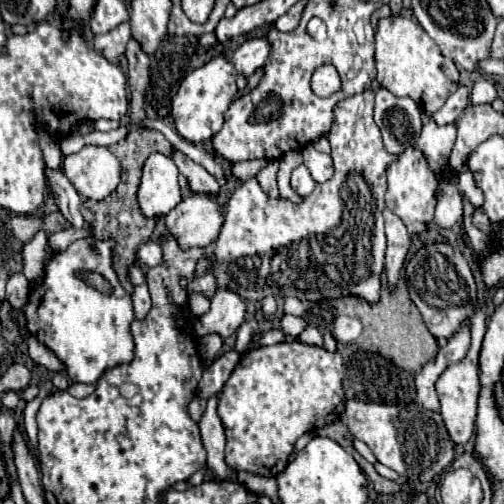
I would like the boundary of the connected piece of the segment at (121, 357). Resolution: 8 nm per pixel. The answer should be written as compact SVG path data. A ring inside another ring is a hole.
M75 241L67 251L51 257L41 285L31 291L25 307L29 333L47 345L67 365L67 375L75 383L95 383L107 369L131 363L133 359L135 345L129 331L129 325L135 319L133 305L111 267L111 257L111 241ZM81 271L99 273L105 281L109 281L111 293L103 295L93 289L83 281Z

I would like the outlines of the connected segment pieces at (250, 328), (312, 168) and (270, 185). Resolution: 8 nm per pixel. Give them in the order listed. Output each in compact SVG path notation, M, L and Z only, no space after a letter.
M249 319L245 321L239 331L237 331L237 341L235 341L235 351L241 353L249 343L255 331L267 331L271 329L271 321L257 321L257 319Z
M311 143L307 147L303 147L301 153L303 153L303 163L307 165L309 173L313 175L313 179L317 183L325 183L327 179L331 179L331 175L335 173L333 163L331 163L331 155L315 151L315 147Z
M269 161L269 165L265 169L261 169L255 177L259 181L259 185L263 187L263 191L267 195L271 195L273 199L279 197L279 193L277 193L277 169L279 169L279 161Z

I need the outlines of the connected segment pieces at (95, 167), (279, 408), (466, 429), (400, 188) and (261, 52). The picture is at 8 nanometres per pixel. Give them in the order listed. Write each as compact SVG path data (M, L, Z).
M87 145L79 153L63 157L61 165L67 179L85 199L105 199L119 183L121 165L107 147Z
M301 341L263 345L243 353L231 377L223 385L217 403L217 415L221 417L227 437L225 463L235 471L249 471L265 477L279 475L287 467L287 457L293 451L295 441L303 433L333 423L345 411L345 395L341 387L343 375L345 375L345 365L337 351L331 353L323 347L305 345Z
M482 304L471 319L471 347L469 347L467 357L463 361L447 367L445 373L437 381L441 417L443 417L443 423L447 427L449 437L455 445L465 445L471 439L471 435L475 433L477 399L479 399L479 391L481 391L481 385L479 385L479 349L481 349L481 341L485 335L485 327L487 327L487 317L485 317L485 304Z
M407 147L389 167L387 167L387 193L385 193L385 205L391 209L407 227L408 233L414 237L425 231L427 225L433 221L435 201L437 201L437 189L439 189L439 177L429 169L429 163L425 155L417 147Z
M253 37L253 39L247 39L233 53L233 63L241 75L249 77L257 67L261 67L267 61L267 57L269 57L267 37Z

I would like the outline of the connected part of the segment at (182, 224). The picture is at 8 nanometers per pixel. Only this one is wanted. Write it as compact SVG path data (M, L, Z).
M197 195L183 199L167 217L161 239L169 235L183 247L211 247L223 225L223 207L215 197Z

